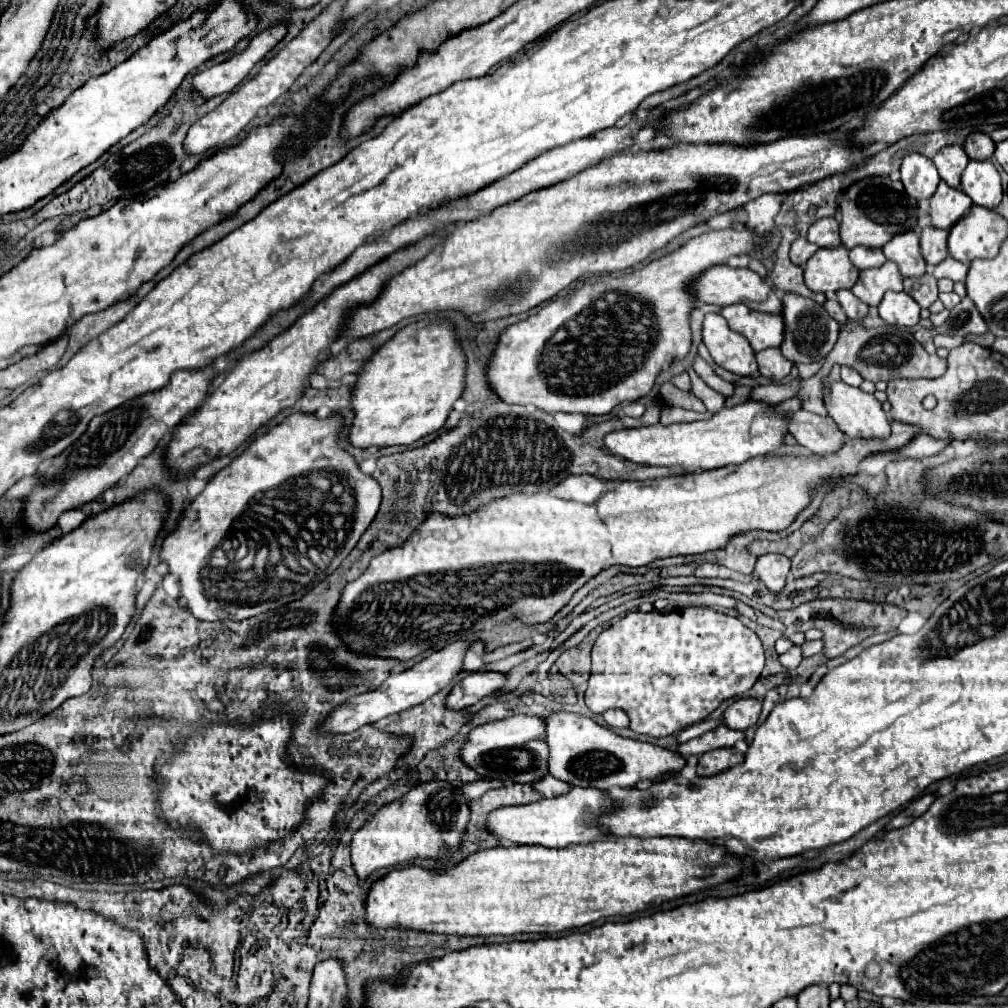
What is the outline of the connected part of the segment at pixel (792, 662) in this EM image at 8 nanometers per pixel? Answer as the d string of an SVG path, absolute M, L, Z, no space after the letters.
M793 646L791 650L787 650L785 654L779 656L779 662L781 662L783 668L787 668L787 670L797 668L799 662L801 662L801 648L799 648L799 646Z

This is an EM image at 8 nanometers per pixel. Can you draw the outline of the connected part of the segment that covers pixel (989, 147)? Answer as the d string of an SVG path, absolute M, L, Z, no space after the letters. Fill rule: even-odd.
M971 132L965 140L965 152L969 156L969 160L987 160L993 156L995 150L995 142L983 134L983 132Z

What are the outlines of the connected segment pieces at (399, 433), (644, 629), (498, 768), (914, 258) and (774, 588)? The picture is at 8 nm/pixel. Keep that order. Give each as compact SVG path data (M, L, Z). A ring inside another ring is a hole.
M419 320L401 328L391 340L387 340L377 352L361 366L359 378L351 390L353 422L349 426L349 442L355 448L413 444L419 438L437 432L451 412L455 400L461 398L465 388L465 354L457 346L457 336L451 324L437 324L431 320Z
M677 608L671 612L631 612L609 626L593 646L593 666L585 704L593 714L619 708L629 716L629 728L651 738L669 736L691 724L703 722L721 702L741 696L761 676L765 656L759 636L739 618L711 608Z
M507 716L473 728L461 746L461 760L465 766L475 770L481 778L507 780L531 784L547 774L549 750L543 740L545 724L539 716Z
M913 230L891 238L883 246L883 254L887 256L887 260L891 260L891 262L895 262L899 266L899 272L905 278L925 274L927 266L925 266L925 260L921 256L919 236Z
M763 554L757 558L755 572L771 592L781 592L789 576L791 560L783 554Z

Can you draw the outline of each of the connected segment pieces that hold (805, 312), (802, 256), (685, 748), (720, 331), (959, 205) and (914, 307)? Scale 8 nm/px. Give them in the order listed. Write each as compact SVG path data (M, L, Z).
M799 294L783 296L783 320L785 320L785 340L781 344L781 352L793 364L799 362L821 362L835 346L839 324L827 314L827 310L811 298L803 298Z
M797 238L793 244L791 244L791 252L789 252L789 258L793 264L797 266L803 266L815 252L817 252L819 246L811 244L807 238Z
M719 724L715 730L699 736L699 738L693 738L693 740L689 740L685 744L681 744L677 752L681 756L685 756L685 758L691 756L691 754L699 756L699 754L705 754L705 752L715 750L715 748L731 748L737 740L743 740L743 738L745 738L743 732L731 730L731 728L723 726L723 724Z
M721 314L705 316L703 342L717 366L739 376L751 376L757 370L755 352L749 340L739 332L733 332Z
M943 180L939 182L935 194L931 196L931 226L933 228L951 228L965 212L971 208L971 200L959 192L957 188L947 186Z
M887 290L879 304L879 316L891 326L915 326L919 322L919 310L919 304L915 304L911 296L893 290Z

